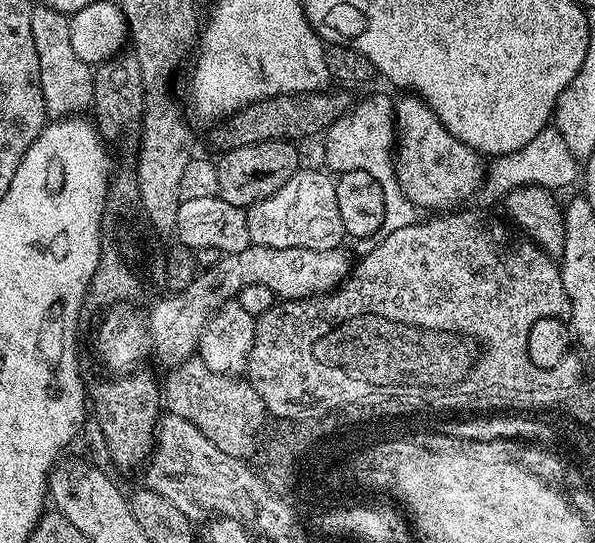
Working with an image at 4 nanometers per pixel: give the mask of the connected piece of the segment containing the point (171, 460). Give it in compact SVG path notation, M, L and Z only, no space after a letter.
M165 412L158 422L152 455L143 470L143 484L162 495L162 499L170 499L170 503L187 517L199 519L211 509L216 517L230 517L234 501L230 503L228 491L238 491L234 489L236 479L248 464L247 460L218 451L218 447L214 447L214 443L210 443L194 423L190 423L190 419Z

